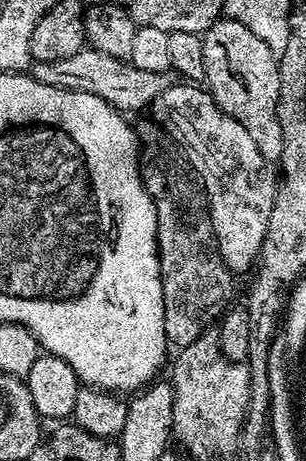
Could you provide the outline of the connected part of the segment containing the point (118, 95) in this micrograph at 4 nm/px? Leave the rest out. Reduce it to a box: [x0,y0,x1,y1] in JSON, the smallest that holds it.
[30,49,174,113]

